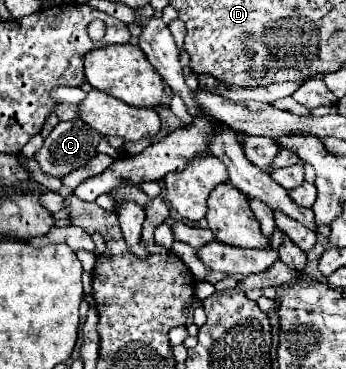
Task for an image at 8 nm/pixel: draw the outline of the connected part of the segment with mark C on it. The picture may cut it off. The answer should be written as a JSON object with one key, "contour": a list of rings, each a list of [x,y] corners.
{"contour":[[[77,121],[57,123],[33,159],[39,163],[43,173],[63,179],[67,173],[83,167],[91,157],[95,157],[99,139],[101,135],[83,121],[79,121],[79,125]]]}

